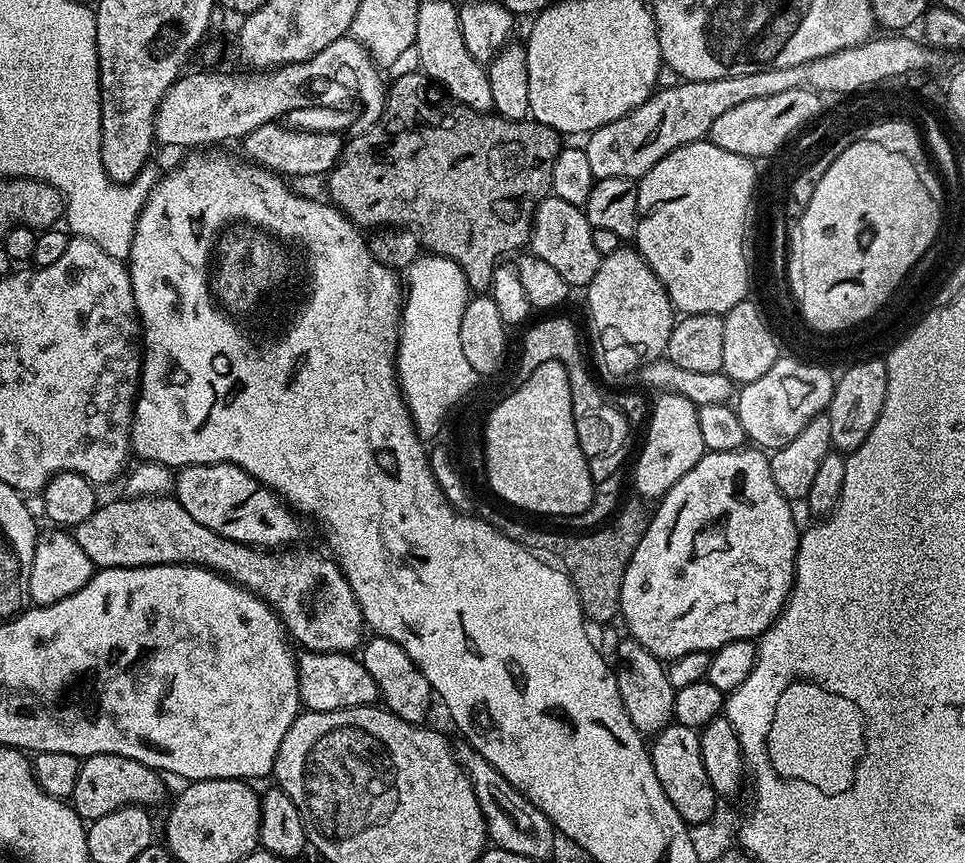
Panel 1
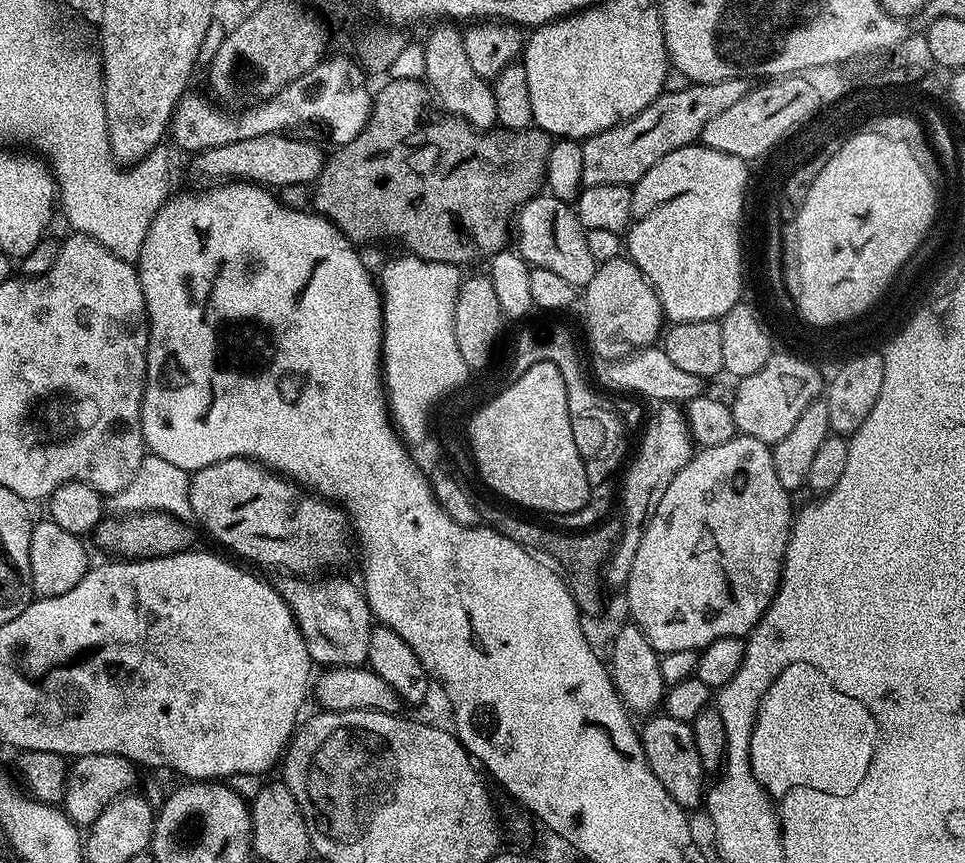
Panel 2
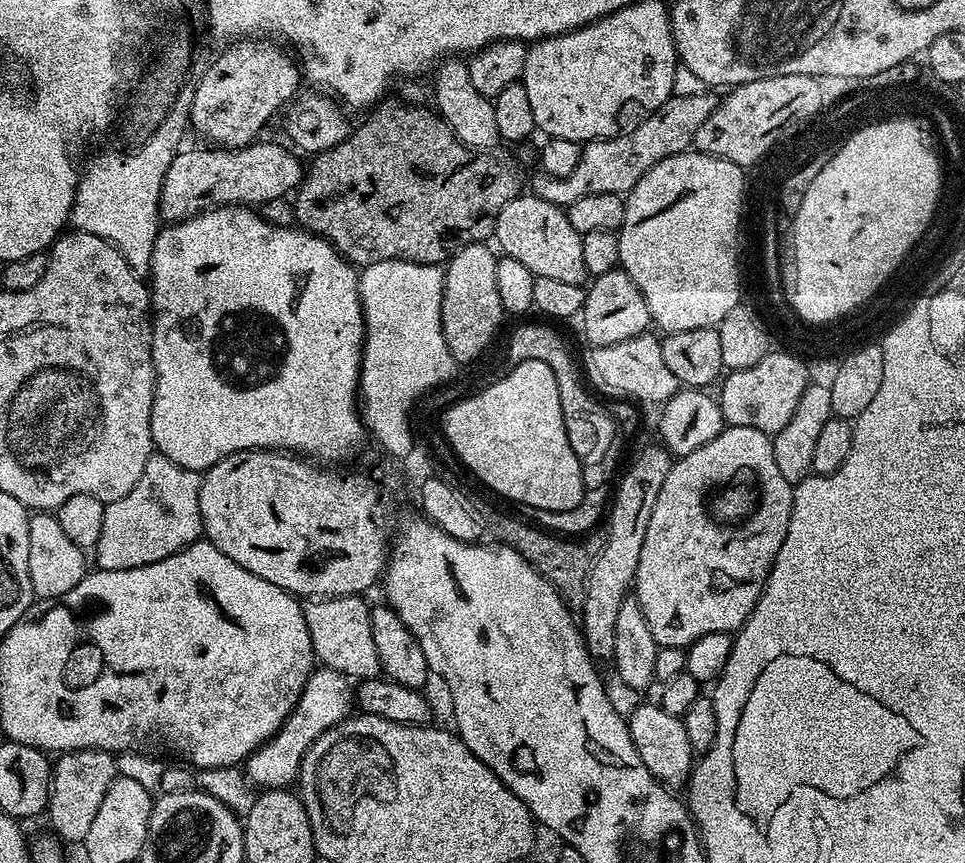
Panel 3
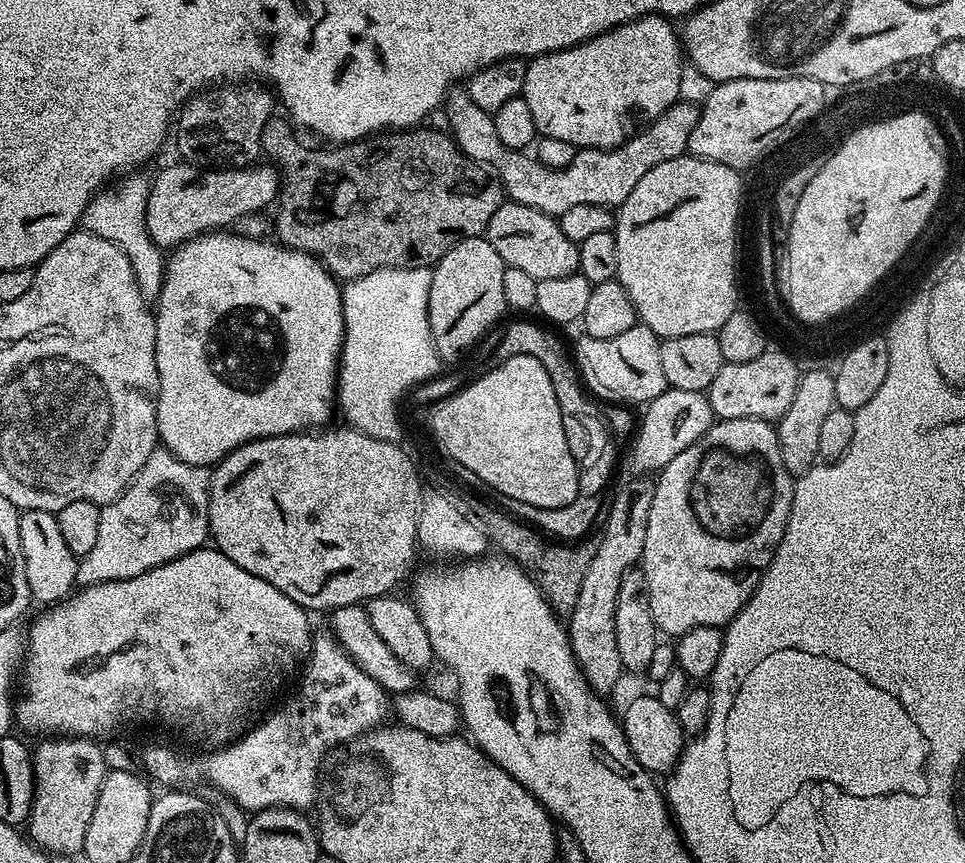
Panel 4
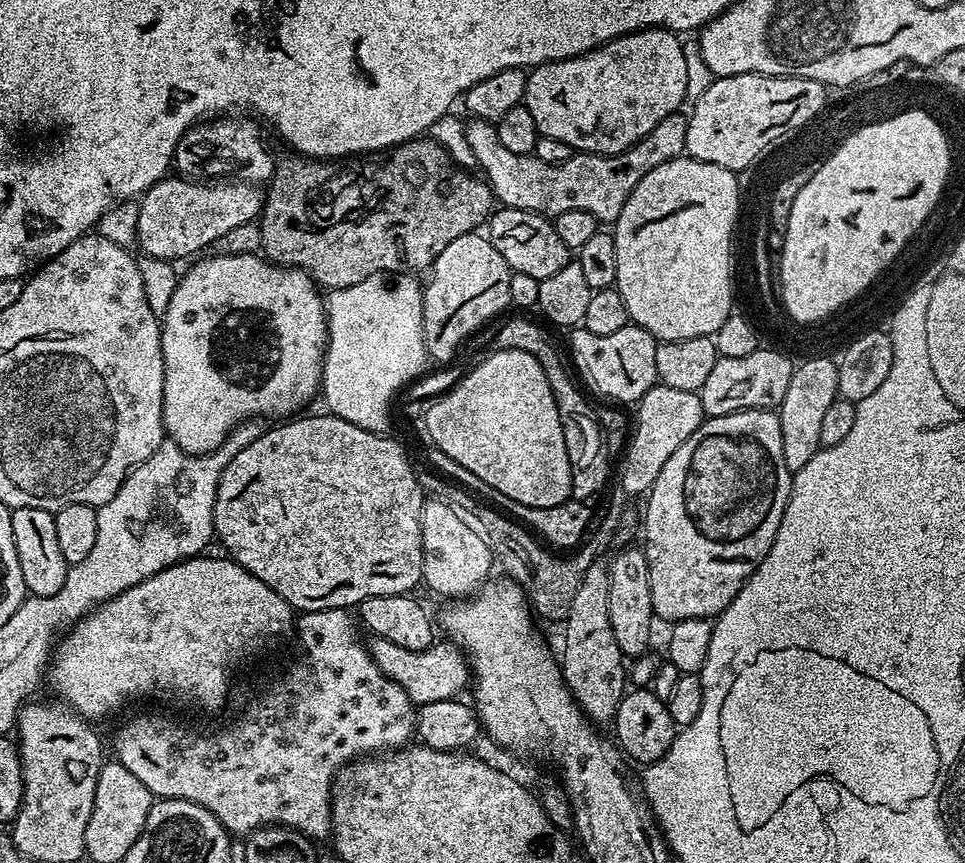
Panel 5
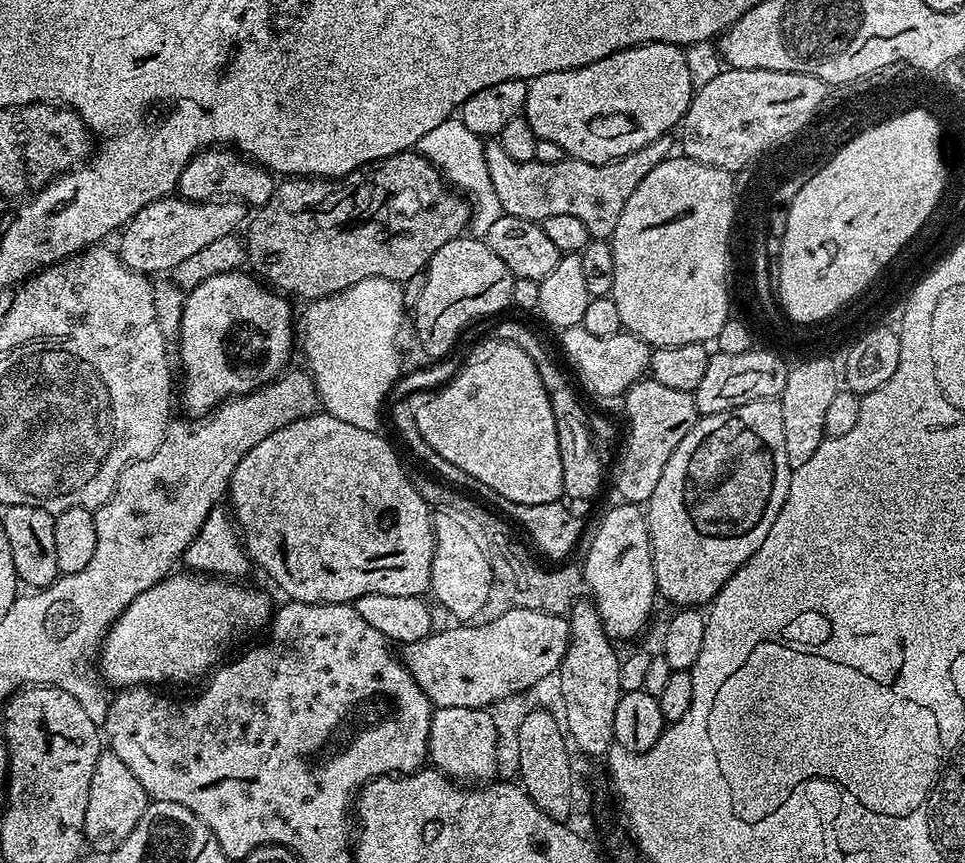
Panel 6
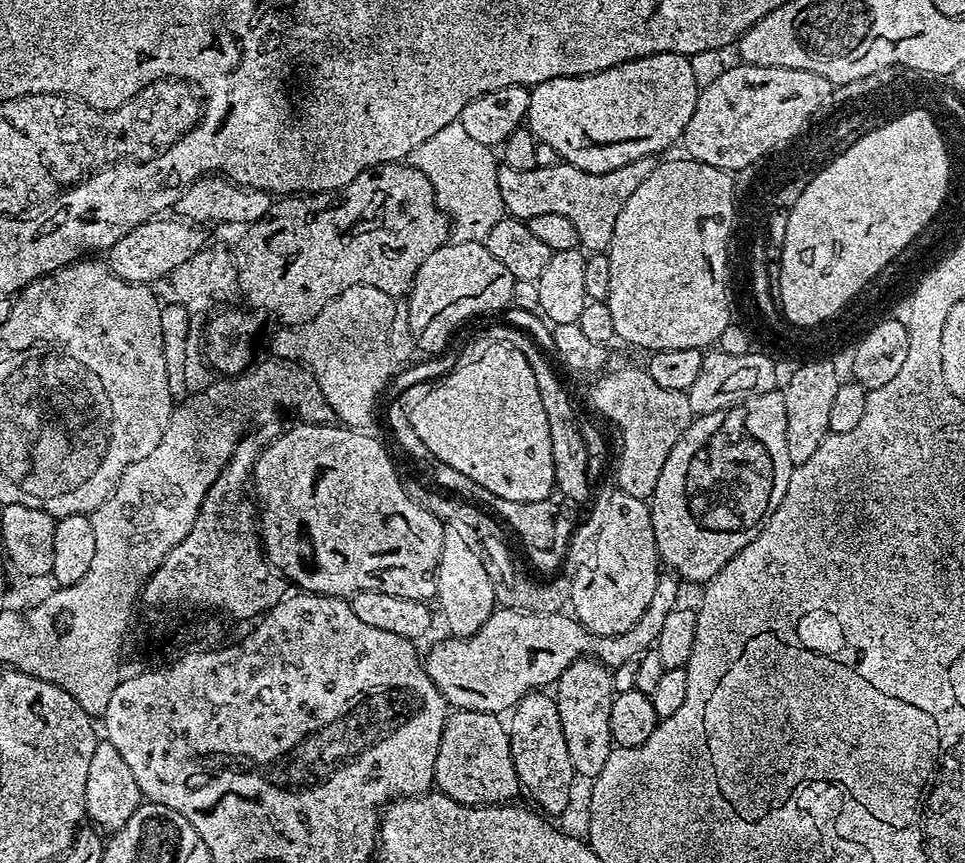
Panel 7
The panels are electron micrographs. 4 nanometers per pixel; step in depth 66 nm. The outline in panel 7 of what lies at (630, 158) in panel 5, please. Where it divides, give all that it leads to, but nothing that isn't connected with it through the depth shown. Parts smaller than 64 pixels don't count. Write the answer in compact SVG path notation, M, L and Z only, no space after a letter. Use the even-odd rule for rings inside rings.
M647 156L626 166L618 166L618 170L610 170L606 174L590 174L586 170L578 170L578 166L563 162L534 170L501 167L498 186L502 190L504 210L509 217L527 222L530 218L538 218L538 214L563 214L577 227L580 248L585 253L607 253L614 238L618 214L622 214L622 206L626 206L634 190L638 190L638 186L654 174L657 163L656 156Z

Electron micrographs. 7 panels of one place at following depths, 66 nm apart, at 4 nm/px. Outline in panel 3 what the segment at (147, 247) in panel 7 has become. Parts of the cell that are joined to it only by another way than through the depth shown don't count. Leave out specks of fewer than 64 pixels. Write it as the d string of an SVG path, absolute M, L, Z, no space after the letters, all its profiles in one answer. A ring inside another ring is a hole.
M253 142L244 148L203 146L204 148L192 148L189 152L187 150L177 152L162 182L159 219L164 222L186 220L189 216L199 216L200 213L207 212L209 208L221 206L261 206L271 199L282 199L295 193L306 171L305 165L303 163L300 165L301 157L291 147L288 149L280 144L260 143Z

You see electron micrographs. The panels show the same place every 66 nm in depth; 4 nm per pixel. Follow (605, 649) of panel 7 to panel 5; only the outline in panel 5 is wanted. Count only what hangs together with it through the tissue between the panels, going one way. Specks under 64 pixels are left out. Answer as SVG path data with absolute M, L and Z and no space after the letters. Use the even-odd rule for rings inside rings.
M372 636L367 641L366 647L372 660L406 694L412 699L413 705L419 706L426 702L442 702L443 700L455 700L461 695L460 691L470 684L470 669L467 655L451 642L433 642L424 650L406 650L406 646L394 646L381 636Z

